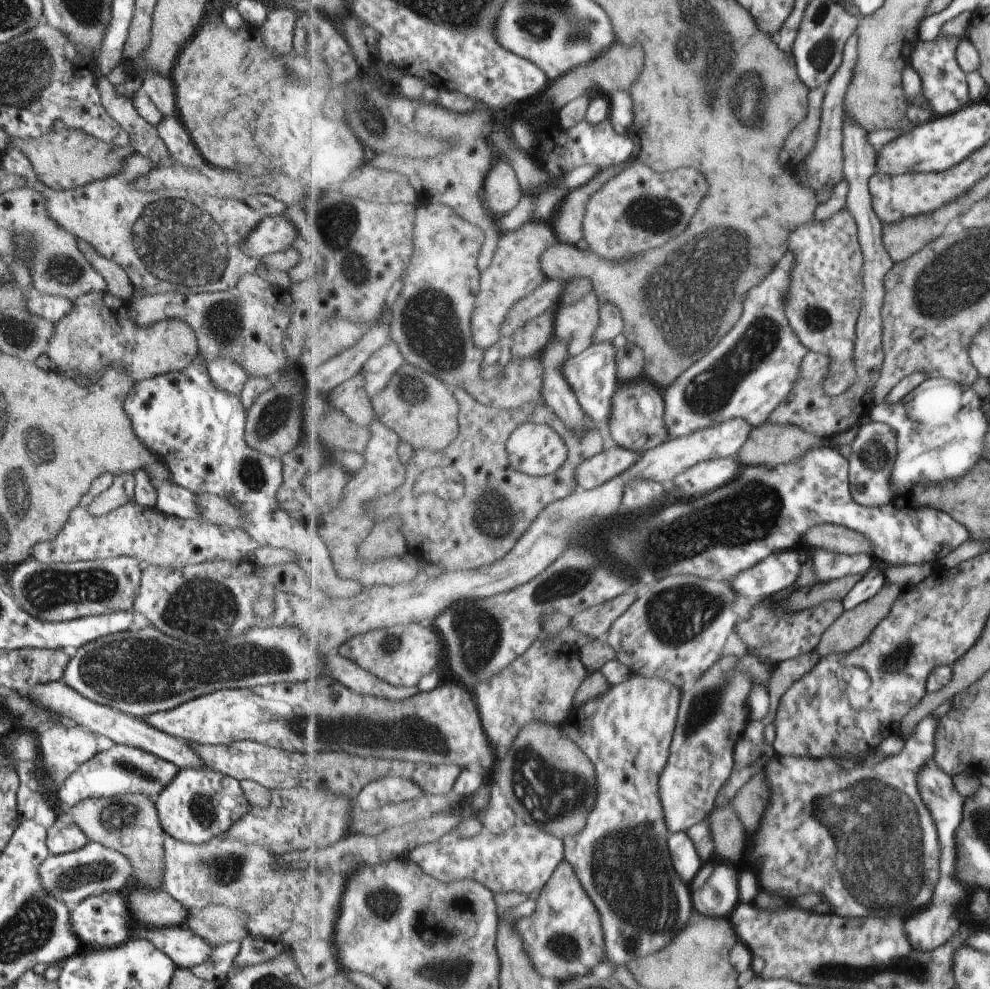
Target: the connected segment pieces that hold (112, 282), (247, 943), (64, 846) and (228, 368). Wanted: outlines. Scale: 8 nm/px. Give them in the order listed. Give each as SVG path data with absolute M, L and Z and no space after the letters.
M76 240L78 249L83 253L87 262L98 272L105 281L106 292L114 297L120 298L123 305L126 305L132 296L132 286L123 272L123 269L113 261L107 260L104 256L95 252L91 245L82 240Z
M249 934L240 940L239 946L231 965L235 969L261 964L286 950L280 942L257 939Z
M65 815L56 817L55 821L46 828L46 847L51 855L77 850L87 842L86 836Z
M223 358L208 362L206 373L218 389L236 397L239 397L243 384L248 378L246 372L237 363L225 361Z

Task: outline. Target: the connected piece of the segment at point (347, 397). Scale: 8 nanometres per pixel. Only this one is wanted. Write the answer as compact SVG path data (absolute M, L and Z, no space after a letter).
M360 372L345 382L344 388L334 388L329 398L335 410L342 408L355 424L371 428L376 420L374 400L368 395L366 380Z

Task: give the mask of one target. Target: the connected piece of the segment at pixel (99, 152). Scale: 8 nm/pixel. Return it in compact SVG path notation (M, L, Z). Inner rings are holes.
M58 126L51 128L45 135L39 135L35 139L10 140L7 148L21 149L30 160L34 173L39 180L53 190L82 187L91 181L111 176L121 168L122 160L135 152L132 145L116 147L112 144L103 143L83 131Z

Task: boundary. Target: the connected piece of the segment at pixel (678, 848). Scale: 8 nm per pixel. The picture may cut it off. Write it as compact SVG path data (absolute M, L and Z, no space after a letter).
M679 831L670 835L668 847L673 858L674 869L680 879L691 882L697 876L699 868L705 864L697 852L694 841L686 832Z

